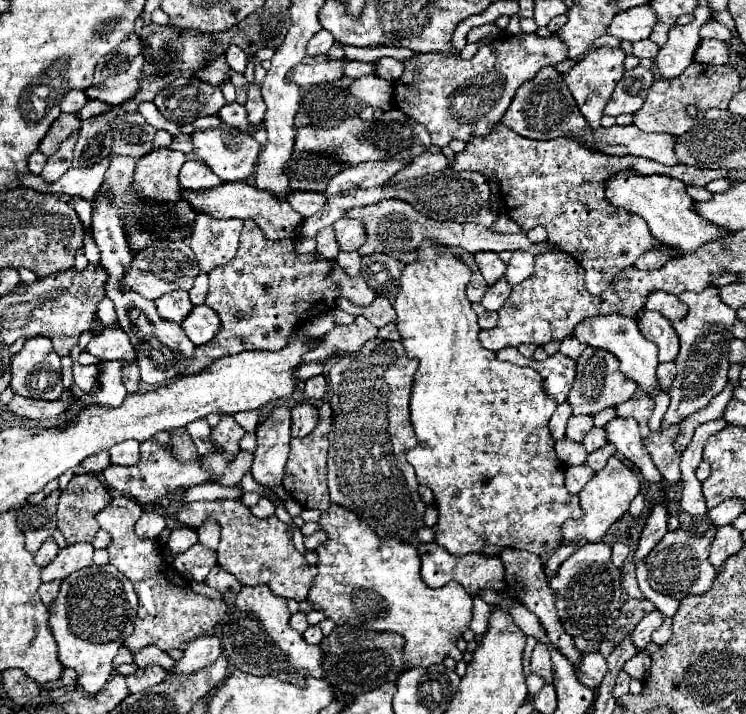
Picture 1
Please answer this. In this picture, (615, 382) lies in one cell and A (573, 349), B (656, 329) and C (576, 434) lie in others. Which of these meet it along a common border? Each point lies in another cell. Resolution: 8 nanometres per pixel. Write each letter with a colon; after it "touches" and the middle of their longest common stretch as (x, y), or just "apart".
A: touches (581, 353)
B: apart
C: touches (583, 414)

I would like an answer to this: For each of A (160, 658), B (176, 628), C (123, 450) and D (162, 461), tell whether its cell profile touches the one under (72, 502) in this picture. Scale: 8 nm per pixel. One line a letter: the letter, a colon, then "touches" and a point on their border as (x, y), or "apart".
A: apart
B: touches (101, 510)
C: apart
D: touches (104, 482)

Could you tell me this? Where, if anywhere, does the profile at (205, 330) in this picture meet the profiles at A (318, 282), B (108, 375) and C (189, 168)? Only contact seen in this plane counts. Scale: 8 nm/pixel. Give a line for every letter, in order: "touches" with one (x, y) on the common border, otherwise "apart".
A: touches (219, 327)
B: apart
C: apart

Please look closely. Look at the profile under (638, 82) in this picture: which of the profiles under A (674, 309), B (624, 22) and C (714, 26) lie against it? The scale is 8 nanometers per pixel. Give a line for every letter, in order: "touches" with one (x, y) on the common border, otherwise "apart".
A: apart
B: apart
C: apart

